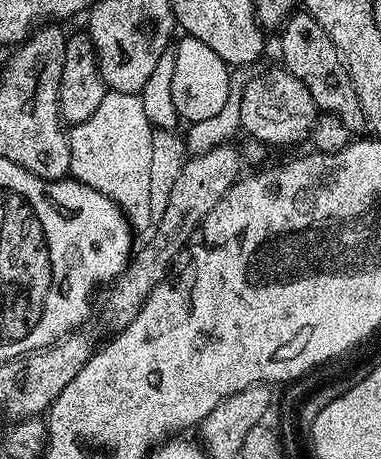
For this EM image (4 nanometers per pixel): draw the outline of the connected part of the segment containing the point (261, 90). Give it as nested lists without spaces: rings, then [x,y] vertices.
[[[277,66],[274,72],[265,72],[254,80],[245,80],[241,99],[241,127],[253,135],[250,137],[254,141],[266,146],[297,144],[310,135],[318,115],[319,109],[311,98],[311,90],[307,90],[307,86],[303,86],[303,82],[284,67]]]

